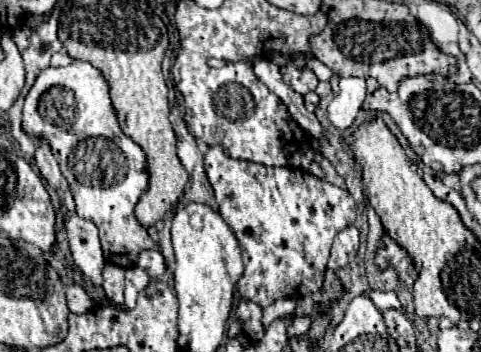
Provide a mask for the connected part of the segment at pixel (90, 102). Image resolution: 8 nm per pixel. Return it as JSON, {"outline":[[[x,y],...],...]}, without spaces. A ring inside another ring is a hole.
{"outline":[[[72,61],[68,67],[44,69],[26,95],[22,129],[36,143],[46,141],[50,145],[74,195],[76,213],[94,221],[100,231],[108,263],[132,267],[140,251],[154,247],[148,231],[134,217],[134,207],[148,187],[146,157],[122,133],[108,97],[108,83],[96,67],[86,61]]]}

